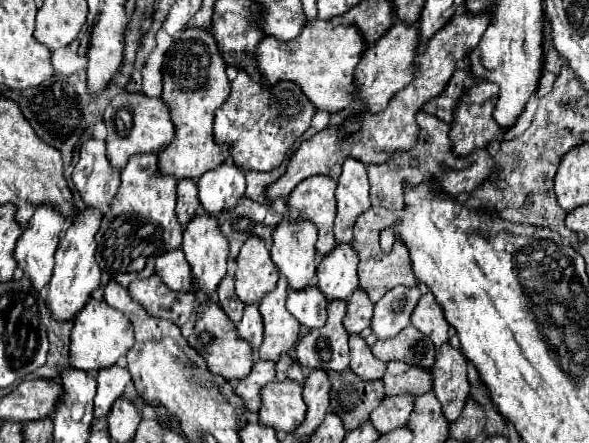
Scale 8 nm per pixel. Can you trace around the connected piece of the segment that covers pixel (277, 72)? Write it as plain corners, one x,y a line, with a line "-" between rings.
315,19
307,21
301,35
293,41
263,37
259,47
255,47
255,63
265,87
275,85
277,81
291,81
301,87
303,95
307,95
317,109
339,113
353,103
357,93
353,85
353,71
365,49
365,39
355,27
331,27
331,23

